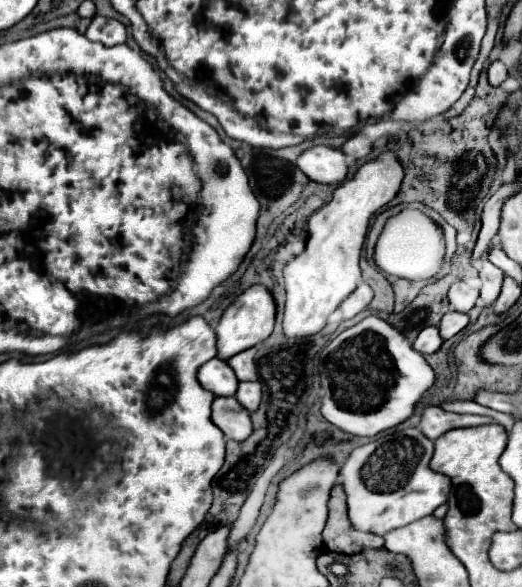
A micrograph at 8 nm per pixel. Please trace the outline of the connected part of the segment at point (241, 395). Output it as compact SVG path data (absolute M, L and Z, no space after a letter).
M242 381L234 395L248 411L256 411L262 401L262 383L260 381Z

